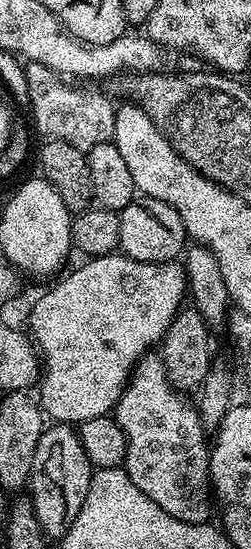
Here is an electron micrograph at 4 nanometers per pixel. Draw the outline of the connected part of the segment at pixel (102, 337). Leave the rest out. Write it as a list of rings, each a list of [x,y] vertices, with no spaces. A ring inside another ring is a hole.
[[[115,253],[96,255],[82,262],[86,263],[75,271],[67,270],[55,287],[48,288],[35,301],[28,326],[28,334],[40,352],[40,406],[54,423],[67,425],[92,421],[92,417],[113,412],[134,374],[134,366],[149,352],[146,351],[149,347],[157,348],[161,344],[168,325],[172,325],[178,312],[183,310],[188,295],[186,272],[174,261],[141,263]]]

